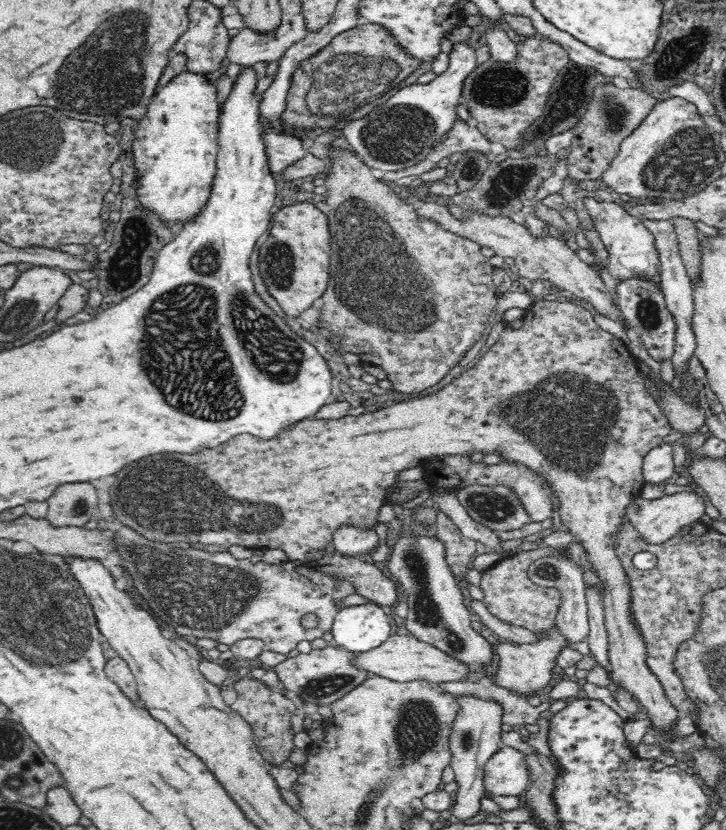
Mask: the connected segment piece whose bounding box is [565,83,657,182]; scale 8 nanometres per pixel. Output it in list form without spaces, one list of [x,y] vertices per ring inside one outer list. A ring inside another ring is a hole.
[[[613,83],[595,86],[586,112],[580,115],[576,126],[571,129],[573,137],[565,163],[567,176],[578,182],[600,178],[600,175],[608,170],[609,163],[616,156],[621,142],[640,126],[656,103],[656,99],[642,89],[632,87],[622,89]]]

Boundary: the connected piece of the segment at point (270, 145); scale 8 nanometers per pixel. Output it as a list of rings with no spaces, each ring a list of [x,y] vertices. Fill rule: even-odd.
[[[266,133],[262,134],[262,139],[271,172],[280,173],[306,156],[306,145],[295,134]]]

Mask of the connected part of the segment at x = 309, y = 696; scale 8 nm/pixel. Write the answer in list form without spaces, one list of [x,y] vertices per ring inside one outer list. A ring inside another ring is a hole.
[[[331,645],[322,649],[312,649],[308,654],[300,653],[277,664],[272,671],[278,674],[283,686],[290,691],[298,691],[298,697],[306,704],[331,706],[356,686],[370,677],[366,670],[351,665],[355,653],[343,647]]]

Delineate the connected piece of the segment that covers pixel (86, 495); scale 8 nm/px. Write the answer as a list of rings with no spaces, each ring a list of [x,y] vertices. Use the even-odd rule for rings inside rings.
[[[64,484],[48,499],[47,519],[52,526],[82,526],[98,515],[98,496],[92,484]]]

